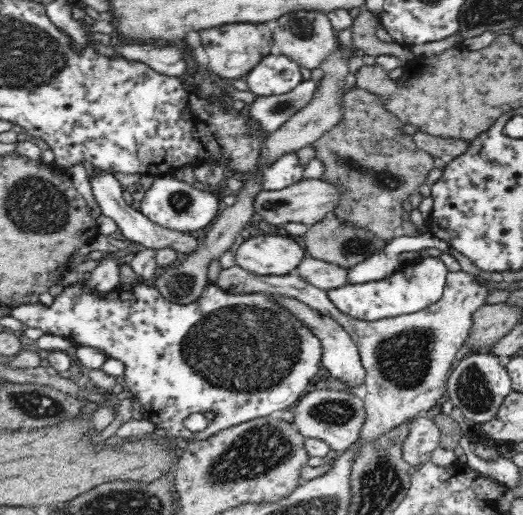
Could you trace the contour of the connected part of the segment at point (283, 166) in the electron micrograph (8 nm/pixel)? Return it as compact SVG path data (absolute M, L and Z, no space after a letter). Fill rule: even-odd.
M287 152L275 159L273 164L261 168L261 183L265 191L284 190L304 180L306 167L301 166L296 152Z

